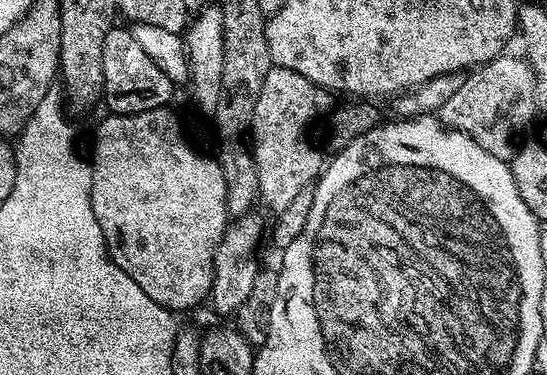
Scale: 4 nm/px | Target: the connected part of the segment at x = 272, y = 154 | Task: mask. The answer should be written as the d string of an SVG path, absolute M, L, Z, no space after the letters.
M271 67L268 75L264 79L264 87L260 91L260 95L254 104L254 116L260 122L266 125L282 125L282 133L286 136L286 142L283 145L258 145L252 149L253 159L258 167L259 189L258 196L261 204L264 203L268 208L273 209L275 214L284 211L288 203L291 203L300 191L306 186L313 186L316 181L316 169L314 173L314 153L305 145L304 142L298 141L298 125L306 125L314 117L314 108L318 105L318 96L320 90L316 83L312 83L308 79L304 79L304 75L296 75L296 71L288 71Z

